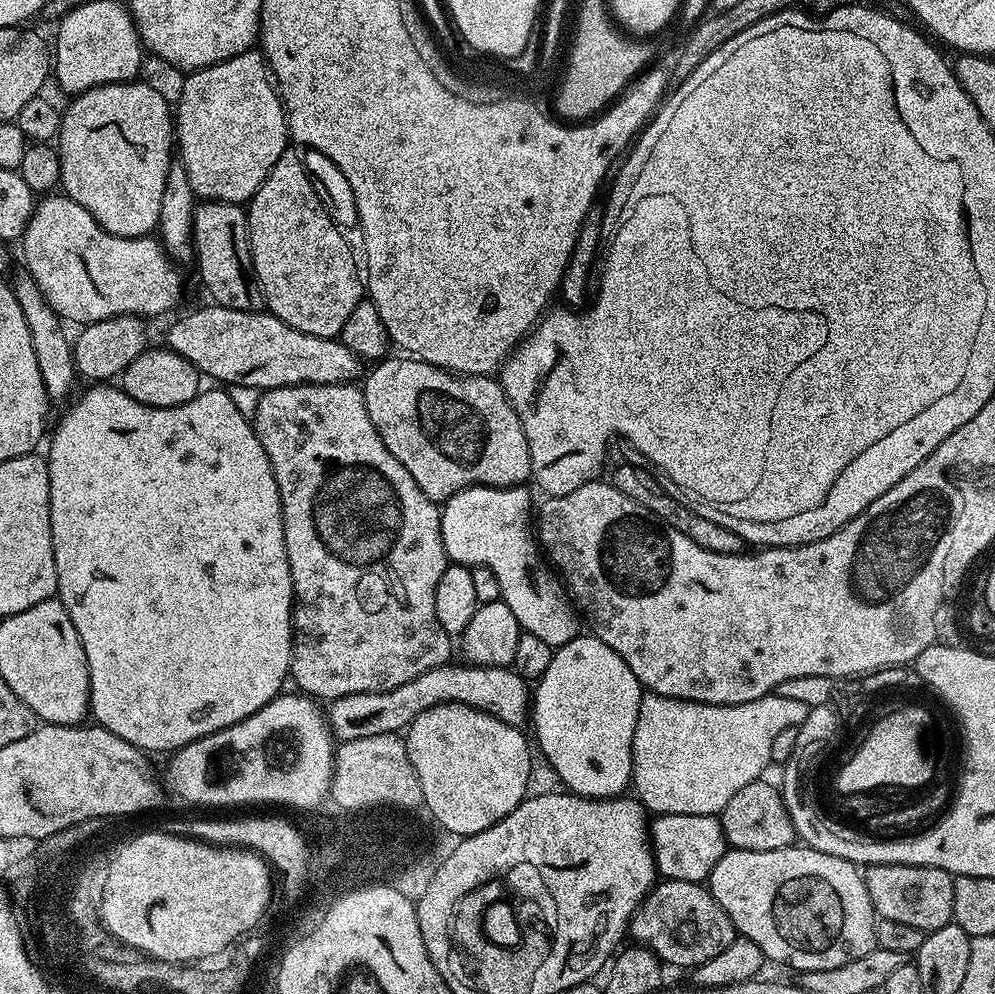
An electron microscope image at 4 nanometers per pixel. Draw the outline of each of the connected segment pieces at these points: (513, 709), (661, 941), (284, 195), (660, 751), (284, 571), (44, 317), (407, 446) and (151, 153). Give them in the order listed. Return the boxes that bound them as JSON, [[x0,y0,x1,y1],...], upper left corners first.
[[327,662,530,741],[630,879,737,970],[246,150,366,338],[631,691,809,816],[46,382,294,754],[10,270,78,405],[362,358,532,502],[58,82,174,238]]

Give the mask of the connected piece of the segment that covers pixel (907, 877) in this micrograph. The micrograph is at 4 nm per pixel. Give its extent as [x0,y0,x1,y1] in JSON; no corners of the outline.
[863,864,954,934]

